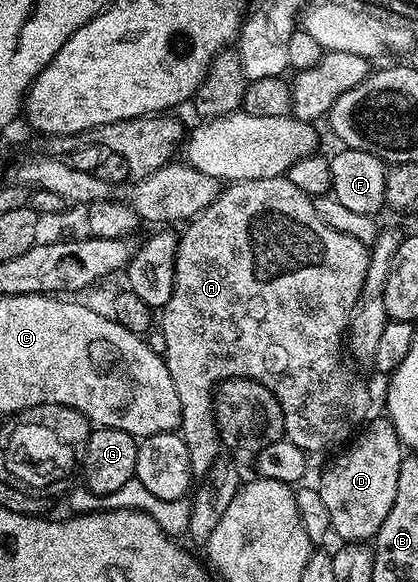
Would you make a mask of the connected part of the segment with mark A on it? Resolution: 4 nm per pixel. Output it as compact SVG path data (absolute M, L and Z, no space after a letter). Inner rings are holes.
M285 176L229 183L219 193L216 201L198 213L186 228L186 231L181 231L178 239L172 296L168 296L168 304L160 310L160 326L162 322L160 353L166 359L168 376L172 376L172 384L176 384L176 396L180 396L178 430L188 448L191 475L195 479L204 477L217 464L218 457L224 454L222 439L218 437L214 419L214 387L225 378L251 378L272 391L276 400L280 400L280 408L284 412L285 437L305 452L311 455L318 454L321 450L330 450L333 446L341 447L349 443L359 427L367 421L366 413L370 410L369 388L362 382L349 382L346 379L346 370L342 367L346 325L350 323L350 313L360 296L360 288L364 288L364 272L368 272L370 263L368 247L360 244L360 240L352 240L352 236L344 236L344 232L336 232L336 228L328 228L328 224L324 224L324 220L316 216L313 197L300 192L300 188L296 188L296 184L292 184L292 180L288 180Z

